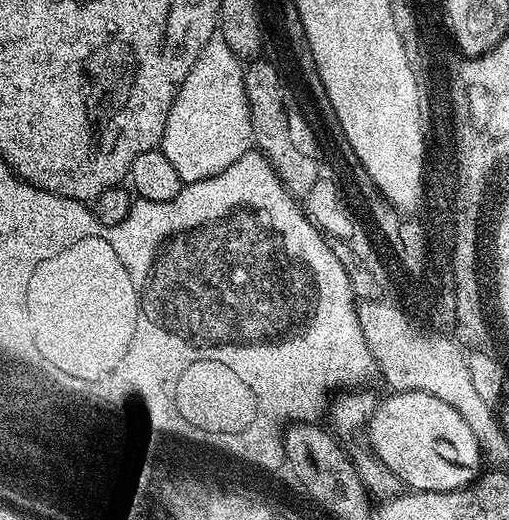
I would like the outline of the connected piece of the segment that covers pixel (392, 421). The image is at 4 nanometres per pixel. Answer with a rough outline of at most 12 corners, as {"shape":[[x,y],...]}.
{"shape":[[396,392],[367,447],[417,492],[481,475],[479,439],[453,406]]}

